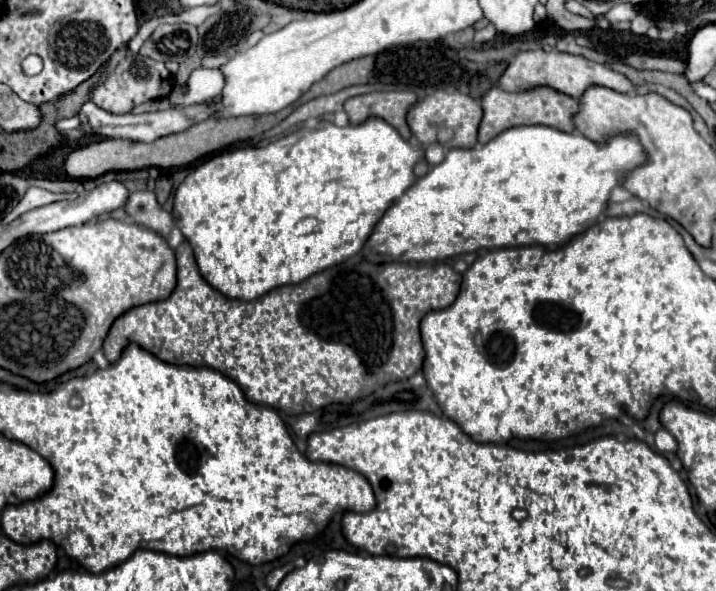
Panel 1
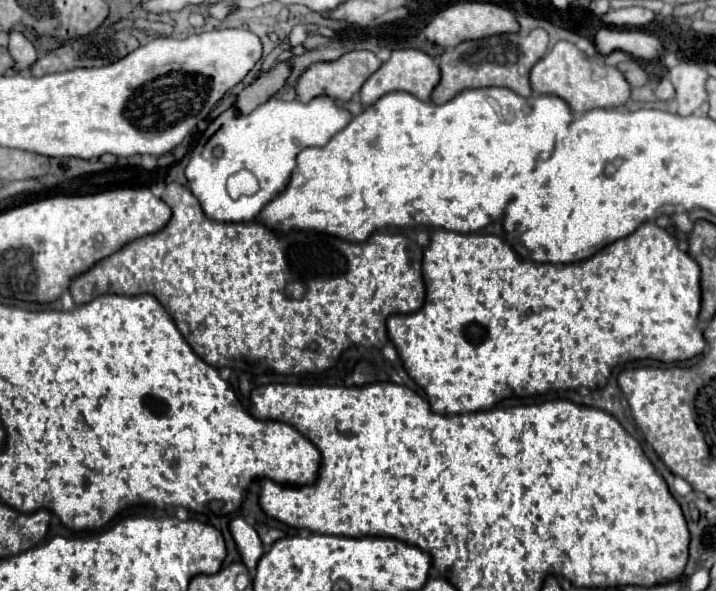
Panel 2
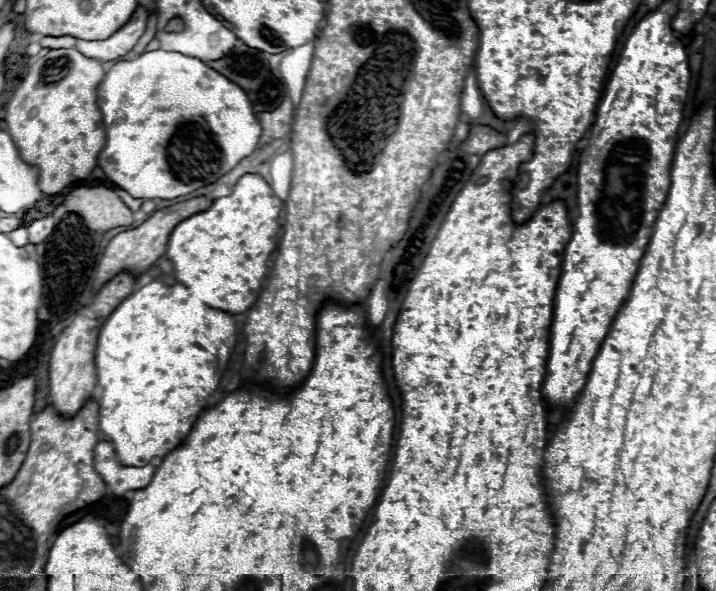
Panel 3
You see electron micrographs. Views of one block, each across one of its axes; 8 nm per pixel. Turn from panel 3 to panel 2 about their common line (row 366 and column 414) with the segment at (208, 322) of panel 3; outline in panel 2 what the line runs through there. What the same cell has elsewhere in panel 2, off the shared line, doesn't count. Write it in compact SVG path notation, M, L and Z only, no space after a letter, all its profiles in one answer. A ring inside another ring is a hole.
M472 88L472 90L462 90L456 94L452 100L444 104L432 104L432 102L422 102L416 96L408 92L390 92L382 96L376 104L368 106L362 114L354 116L354 120L340 130L326 146L322 148L304 148L298 154L298 164L294 168L292 180L284 192L280 192L260 214L262 224L268 224L268 228L276 228L276 232L288 232L288 228L308 228L316 232L328 232L332 236L344 236L344 240L352 242L364 242L376 228L386 228L386 226L434 226L434 228L444 228L460 234L476 232L482 230L484 226L502 220L504 210L508 202L516 196L516 176L532 172L534 166L540 160L546 160L556 144L556 136L562 128L566 128L574 120L574 112L570 110L568 102L562 100L560 96L550 96L550 94L532 94L528 98L518 96L510 88Z

